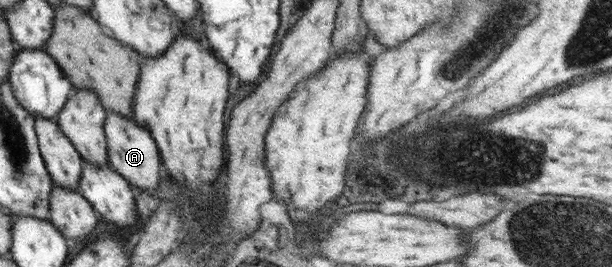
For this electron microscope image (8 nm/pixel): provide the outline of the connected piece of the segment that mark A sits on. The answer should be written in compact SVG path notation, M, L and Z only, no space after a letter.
M111 111L108 114L106 133L112 169L123 176L129 184L148 190L149 193L153 192L161 182L161 174L159 174L159 150L152 133L133 118Z

